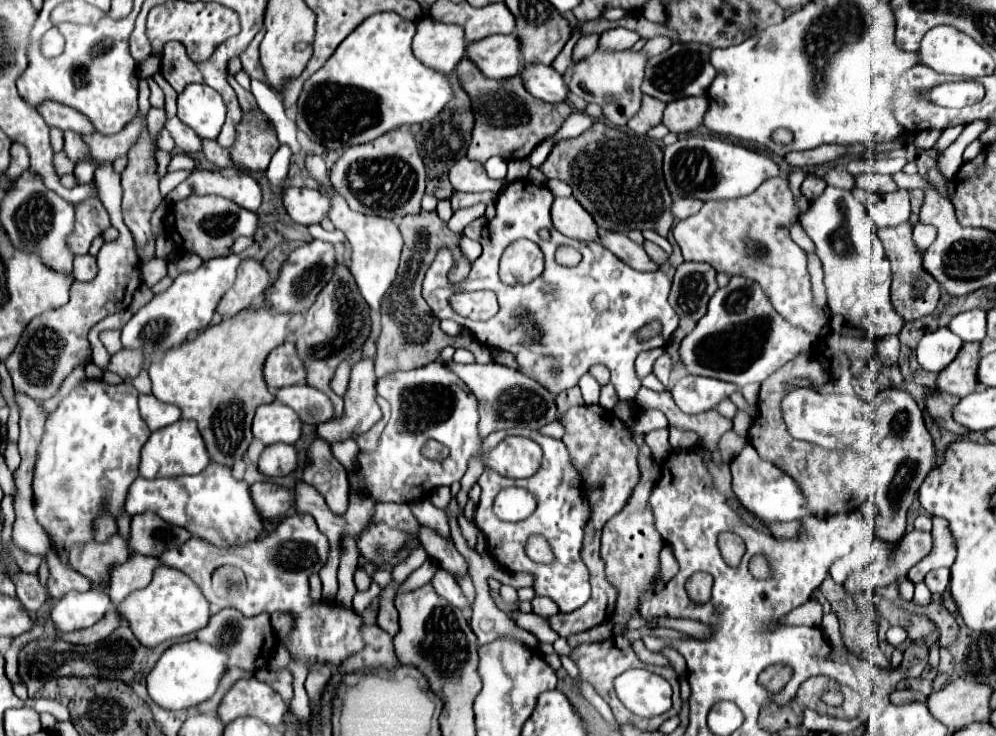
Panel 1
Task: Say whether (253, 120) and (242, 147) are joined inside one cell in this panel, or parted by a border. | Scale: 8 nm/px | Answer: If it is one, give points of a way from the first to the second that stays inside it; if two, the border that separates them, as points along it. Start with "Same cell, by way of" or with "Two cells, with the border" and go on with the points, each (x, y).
Same cell, by way of (244, 133)

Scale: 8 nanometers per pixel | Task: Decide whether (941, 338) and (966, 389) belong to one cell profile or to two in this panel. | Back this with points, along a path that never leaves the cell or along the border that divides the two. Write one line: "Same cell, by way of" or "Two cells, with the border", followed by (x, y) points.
Two cells, with the border (938, 373), (948, 367), (950, 363), (955, 362), (960, 349), (963, 347), (963, 342)

